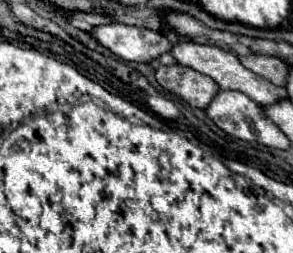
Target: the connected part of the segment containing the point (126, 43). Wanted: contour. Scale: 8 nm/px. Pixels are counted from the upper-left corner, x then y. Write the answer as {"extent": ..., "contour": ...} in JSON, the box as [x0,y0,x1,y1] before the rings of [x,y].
{"extent":[88,24,172,62],"contour":[[[102,24],[88,34],[126,62],[152,62],[172,46],[172,42],[160,32],[126,24]]]}

